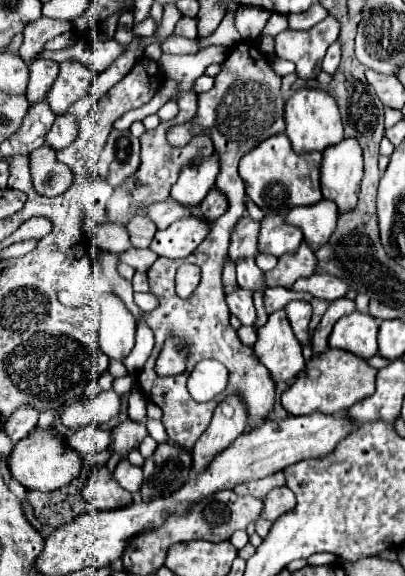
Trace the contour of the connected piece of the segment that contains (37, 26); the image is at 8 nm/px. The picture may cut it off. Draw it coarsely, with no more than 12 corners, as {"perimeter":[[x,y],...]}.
{"perimeter":[[40,17],[24,29],[18,55],[30,65],[44,43],[72,23]]}

